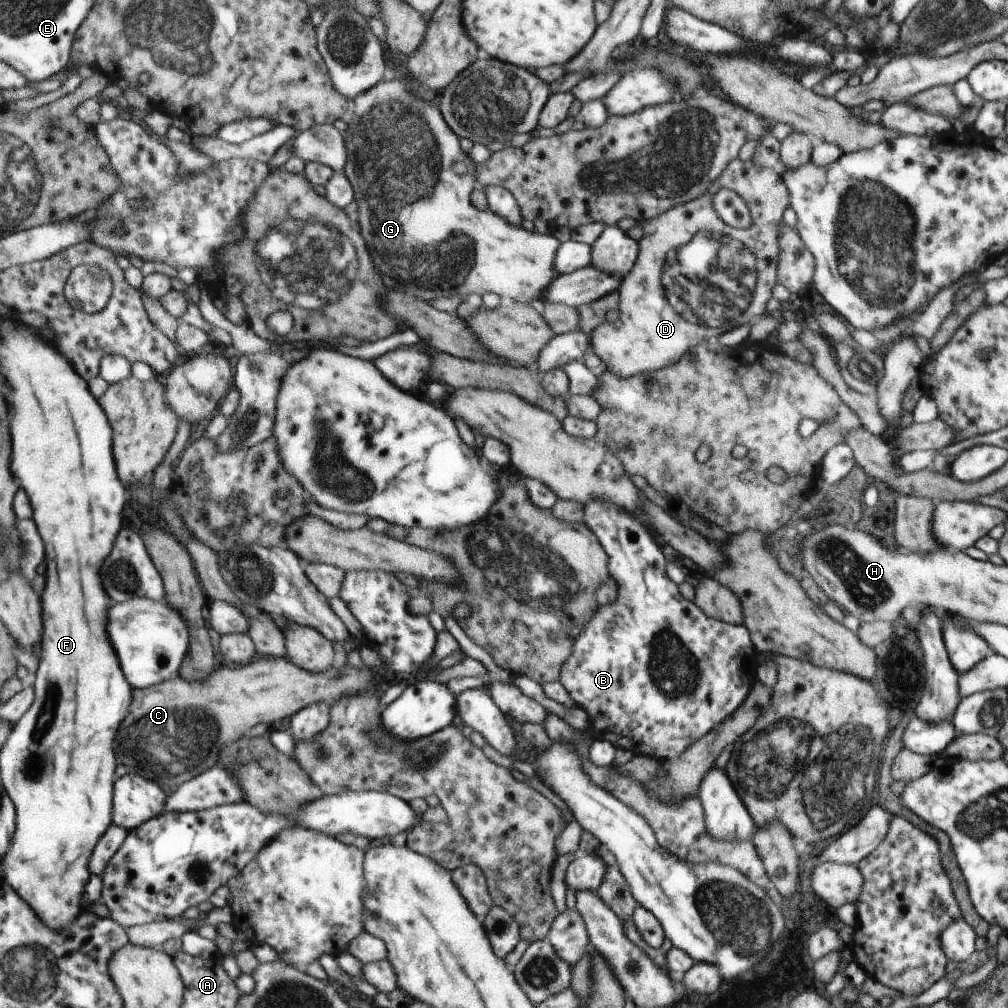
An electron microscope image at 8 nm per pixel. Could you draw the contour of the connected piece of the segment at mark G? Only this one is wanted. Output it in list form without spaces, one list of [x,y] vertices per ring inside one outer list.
[[[381,80],[379,84],[357,94],[353,101],[353,110],[351,119],[347,123],[347,131],[345,135],[345,144],[347,148],[347,166],[345,172],[347,179],[354,190],[354,200],[357,204],[359,234],[365,242],[367,254],[371,258],[373,266],[385,278],[392,283],[398,284],[398,289],[413,298],[423,300],[449,298],[457,296],[465,298],[469,294],[477,294],[479,296],[485,293],[494,293],[503,301],[516,301],[521,303],[538,304],[539,298],[545,293],[547,286],[557,272],[554,271],[554,255],[561,245],[551,234],[538,234],[537,232],[527,232],[519,226],[513,226],[506,219],[499,218],[493,211],[478,212],[471,205],[469,196],[476,187],[477,178],[475,175],[475,164],[469,156],[465,156],[457,144],[457,135],[450,130],[445,124],[445,120],[441,118],[439,110],[428,104],[427,101],[421,100],[417,96],[405,89],[405,80]]]

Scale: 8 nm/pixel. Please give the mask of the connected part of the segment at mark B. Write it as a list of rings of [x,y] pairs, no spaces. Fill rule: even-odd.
[[[595,500],[595,502],[587,502],[583,506],[584,525],[589,527],[590,531],[599,538],[599,543],[605,548],[606,554],[610,556],[610,576],[617,584],[618,591],[615,602],[600,606],[594,617],[591,617],[590,621],[587,622],[586,628],[578,634],[573,645],[573,653],[562,666],[558,682],[565,688],[569,698],[573,700],[574,707],[582,709],[587,715],[587,731],[592,739],[606,741],[613,747],[629,750],[633,755],[642,755],[655,760],[678,757],[699,738],[705,737],[717,725],[721,725],[723,721],[729,719],[746,700],[751,690],[751,684],[756,678],[757,651],[754,649],[754,644],[751,644],[750,634],[744,625],[727,624],[710,618],[699,610],[697,604],[683,598],[681,592],[678,591],[678,586],[665,576],[665,558],[663,558],[659,546],[655,544],[655,540],[651,538],[651,534],[645,530],[644,524],[635,522],[635,518],[631,514],[627,514],[619,506],[613,506],[611,502]]]

